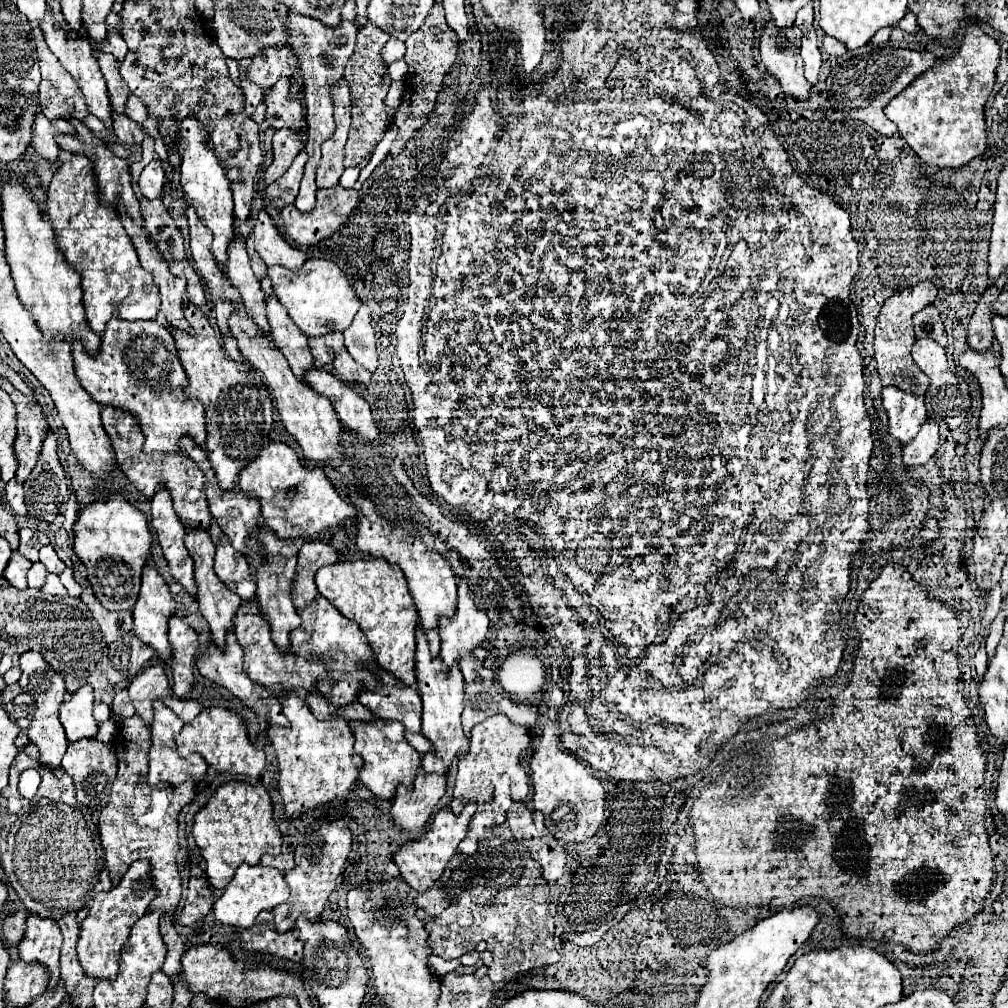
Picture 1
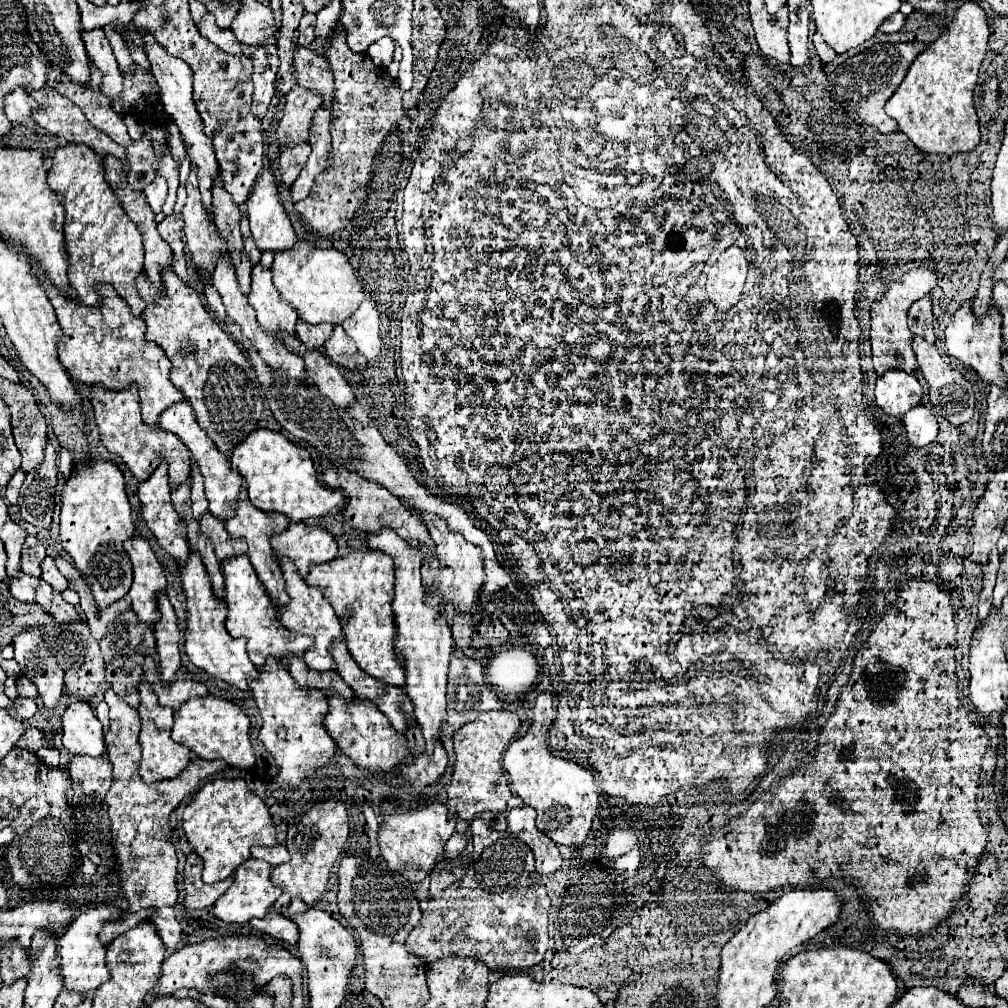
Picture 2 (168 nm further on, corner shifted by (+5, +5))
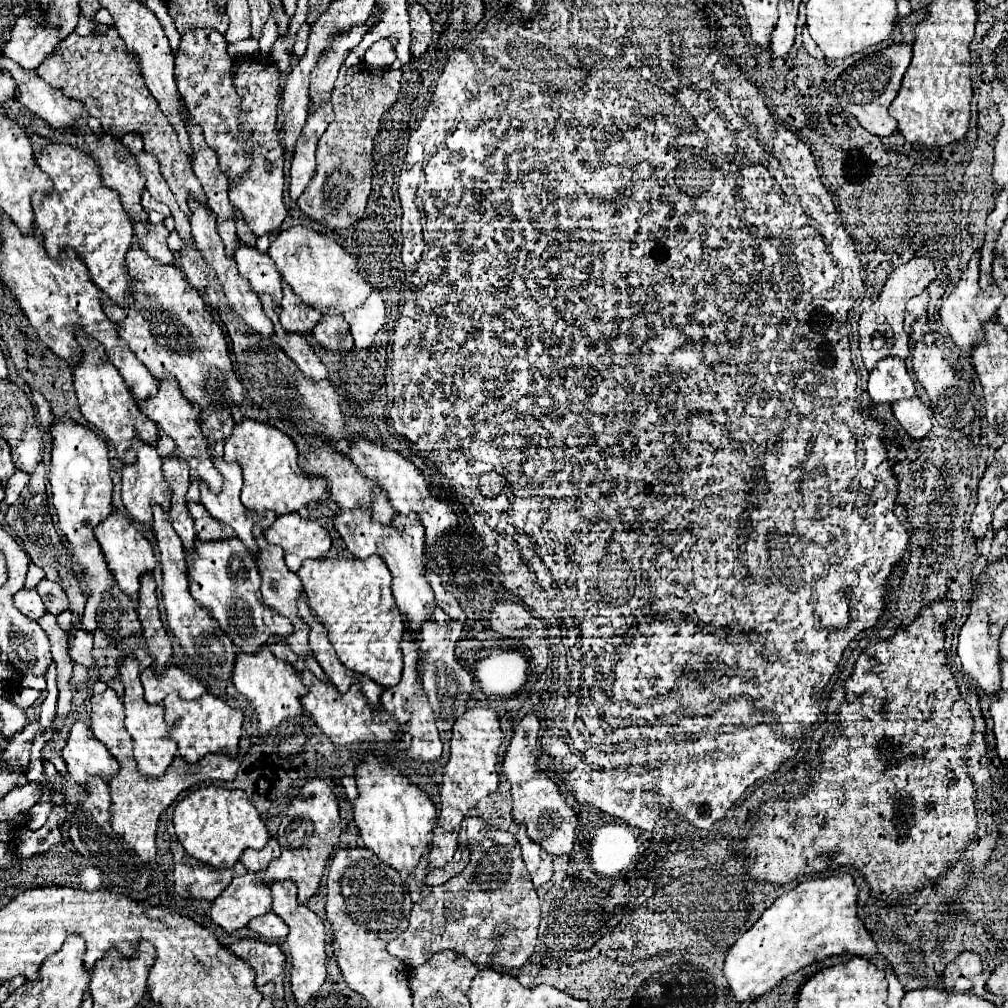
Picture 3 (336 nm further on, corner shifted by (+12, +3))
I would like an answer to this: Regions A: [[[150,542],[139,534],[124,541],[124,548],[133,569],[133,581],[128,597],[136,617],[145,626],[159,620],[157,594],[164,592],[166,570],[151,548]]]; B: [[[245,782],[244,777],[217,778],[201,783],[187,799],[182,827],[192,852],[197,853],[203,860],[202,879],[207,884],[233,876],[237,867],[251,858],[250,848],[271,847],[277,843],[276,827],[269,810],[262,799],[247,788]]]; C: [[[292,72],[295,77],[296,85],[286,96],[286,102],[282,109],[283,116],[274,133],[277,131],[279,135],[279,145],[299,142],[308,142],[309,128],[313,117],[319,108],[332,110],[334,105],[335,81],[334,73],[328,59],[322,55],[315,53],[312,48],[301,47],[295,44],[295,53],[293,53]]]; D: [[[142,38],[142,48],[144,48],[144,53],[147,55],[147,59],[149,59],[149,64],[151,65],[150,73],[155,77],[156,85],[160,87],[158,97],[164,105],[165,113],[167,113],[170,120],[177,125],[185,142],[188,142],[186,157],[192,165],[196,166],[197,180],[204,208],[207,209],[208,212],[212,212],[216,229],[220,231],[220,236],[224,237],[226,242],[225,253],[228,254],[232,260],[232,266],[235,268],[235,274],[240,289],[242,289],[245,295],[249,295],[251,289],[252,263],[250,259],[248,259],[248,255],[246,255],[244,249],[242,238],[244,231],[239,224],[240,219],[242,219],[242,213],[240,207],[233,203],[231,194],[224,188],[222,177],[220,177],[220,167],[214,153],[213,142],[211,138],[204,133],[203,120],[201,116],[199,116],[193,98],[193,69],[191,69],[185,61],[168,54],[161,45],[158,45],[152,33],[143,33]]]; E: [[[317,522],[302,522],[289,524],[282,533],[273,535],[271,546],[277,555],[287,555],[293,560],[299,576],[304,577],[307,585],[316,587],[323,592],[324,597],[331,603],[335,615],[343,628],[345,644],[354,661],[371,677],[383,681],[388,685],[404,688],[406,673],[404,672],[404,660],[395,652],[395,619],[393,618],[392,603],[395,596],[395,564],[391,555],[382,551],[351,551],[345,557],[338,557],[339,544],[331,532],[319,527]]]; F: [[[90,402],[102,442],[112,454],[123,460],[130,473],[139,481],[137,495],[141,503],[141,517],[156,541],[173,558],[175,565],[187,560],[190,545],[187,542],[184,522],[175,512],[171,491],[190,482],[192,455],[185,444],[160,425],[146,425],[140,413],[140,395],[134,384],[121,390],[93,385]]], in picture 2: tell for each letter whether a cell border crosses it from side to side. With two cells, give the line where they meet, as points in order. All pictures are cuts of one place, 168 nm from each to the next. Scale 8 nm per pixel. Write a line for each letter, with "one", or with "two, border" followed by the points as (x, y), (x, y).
A: one
B: one
C: two, border (296, 84), (298, 83), (305, 89), (314, 89), (322, 97), (324, 107)
D: two, border (219, 174), (212, 181), (212, 211)
E: two, border (337, 557), (315, 564), (308, 571), (306, 578)
F: two, border (139, 481), (147, 478), (163, 461), (166, 464), (168, 482), (172, 488)

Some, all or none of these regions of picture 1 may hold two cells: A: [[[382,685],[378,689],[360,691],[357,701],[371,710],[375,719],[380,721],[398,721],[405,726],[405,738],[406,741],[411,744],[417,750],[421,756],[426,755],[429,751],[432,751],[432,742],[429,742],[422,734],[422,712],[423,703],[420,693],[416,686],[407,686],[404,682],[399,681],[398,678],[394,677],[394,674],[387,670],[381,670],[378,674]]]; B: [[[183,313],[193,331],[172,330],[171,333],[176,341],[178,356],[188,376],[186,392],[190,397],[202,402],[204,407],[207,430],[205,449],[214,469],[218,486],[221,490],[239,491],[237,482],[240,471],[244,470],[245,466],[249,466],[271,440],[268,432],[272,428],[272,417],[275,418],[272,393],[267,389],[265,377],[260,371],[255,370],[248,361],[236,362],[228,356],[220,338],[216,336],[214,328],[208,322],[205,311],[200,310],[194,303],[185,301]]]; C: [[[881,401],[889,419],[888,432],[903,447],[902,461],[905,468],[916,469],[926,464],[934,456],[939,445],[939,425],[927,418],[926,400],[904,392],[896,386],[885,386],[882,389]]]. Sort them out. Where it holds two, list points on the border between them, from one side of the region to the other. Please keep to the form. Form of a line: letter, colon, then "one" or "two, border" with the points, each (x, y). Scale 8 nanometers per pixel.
A: one
B: one
C: two, border (928, 420), (911, 440), (902, 446)

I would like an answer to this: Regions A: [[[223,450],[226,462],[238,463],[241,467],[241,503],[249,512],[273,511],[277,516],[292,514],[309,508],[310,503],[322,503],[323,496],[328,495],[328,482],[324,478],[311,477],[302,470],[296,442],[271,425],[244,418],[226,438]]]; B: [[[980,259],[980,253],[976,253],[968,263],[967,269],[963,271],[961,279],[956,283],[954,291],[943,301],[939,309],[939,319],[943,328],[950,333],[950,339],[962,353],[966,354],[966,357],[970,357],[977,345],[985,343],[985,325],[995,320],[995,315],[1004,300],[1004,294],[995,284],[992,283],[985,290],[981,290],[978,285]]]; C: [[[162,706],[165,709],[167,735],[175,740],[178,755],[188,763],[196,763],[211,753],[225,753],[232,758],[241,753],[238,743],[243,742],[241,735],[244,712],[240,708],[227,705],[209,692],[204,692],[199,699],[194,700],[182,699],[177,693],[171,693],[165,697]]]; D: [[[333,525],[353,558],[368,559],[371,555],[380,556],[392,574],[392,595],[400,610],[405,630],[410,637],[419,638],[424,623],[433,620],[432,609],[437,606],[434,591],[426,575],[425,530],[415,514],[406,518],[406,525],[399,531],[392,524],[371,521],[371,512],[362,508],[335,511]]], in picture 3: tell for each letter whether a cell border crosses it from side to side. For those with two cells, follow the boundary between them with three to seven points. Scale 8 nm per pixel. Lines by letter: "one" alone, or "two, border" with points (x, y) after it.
A: one
B: one
C: one
D: one

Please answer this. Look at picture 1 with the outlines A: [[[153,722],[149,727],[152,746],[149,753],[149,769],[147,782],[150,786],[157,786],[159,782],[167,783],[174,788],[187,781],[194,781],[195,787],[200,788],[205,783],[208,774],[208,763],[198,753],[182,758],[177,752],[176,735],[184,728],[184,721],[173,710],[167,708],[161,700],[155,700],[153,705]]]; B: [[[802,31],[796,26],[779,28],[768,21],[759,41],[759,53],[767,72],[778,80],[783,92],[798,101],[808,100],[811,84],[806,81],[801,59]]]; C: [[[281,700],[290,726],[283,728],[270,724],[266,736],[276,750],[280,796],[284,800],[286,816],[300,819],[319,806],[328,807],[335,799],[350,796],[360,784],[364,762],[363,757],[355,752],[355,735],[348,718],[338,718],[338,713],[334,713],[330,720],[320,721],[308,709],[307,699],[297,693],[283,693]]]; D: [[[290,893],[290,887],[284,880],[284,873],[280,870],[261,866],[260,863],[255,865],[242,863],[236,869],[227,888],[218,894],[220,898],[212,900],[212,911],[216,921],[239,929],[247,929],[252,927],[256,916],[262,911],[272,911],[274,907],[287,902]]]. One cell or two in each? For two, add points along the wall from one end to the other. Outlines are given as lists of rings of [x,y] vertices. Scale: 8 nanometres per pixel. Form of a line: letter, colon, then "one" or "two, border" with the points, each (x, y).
A: one
B: one
C: one
D: one

